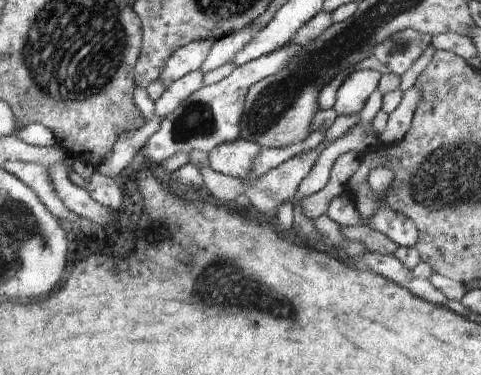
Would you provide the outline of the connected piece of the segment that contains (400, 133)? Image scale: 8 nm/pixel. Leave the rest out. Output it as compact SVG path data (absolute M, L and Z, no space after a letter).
M415 86L402 94L399 106L389 114L387 127L382 134L377 134L379 143L383 145L395 144L407 135L411 129L412 119L419 100L420 95Z

